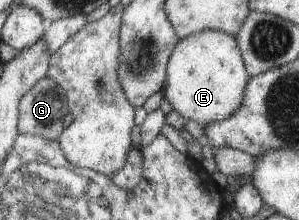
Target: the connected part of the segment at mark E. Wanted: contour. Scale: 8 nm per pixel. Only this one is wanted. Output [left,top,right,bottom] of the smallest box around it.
[163,30,249,127]

